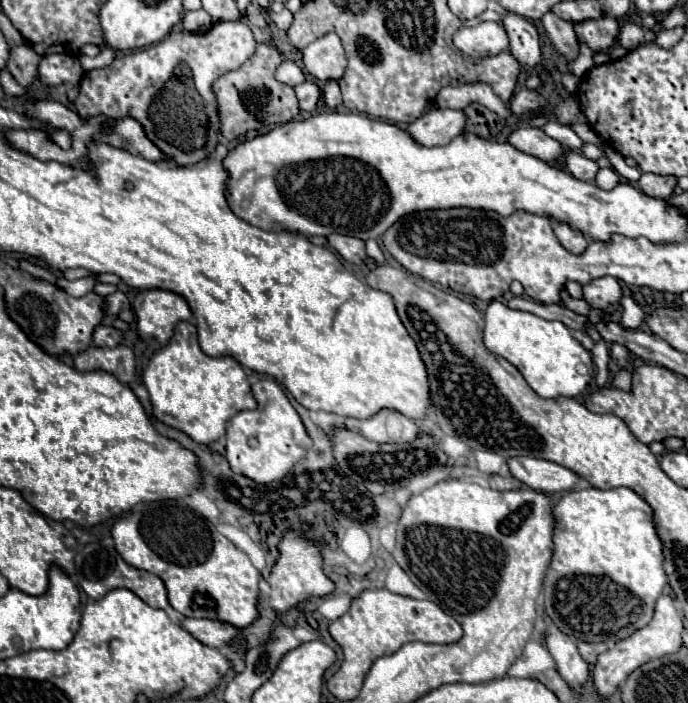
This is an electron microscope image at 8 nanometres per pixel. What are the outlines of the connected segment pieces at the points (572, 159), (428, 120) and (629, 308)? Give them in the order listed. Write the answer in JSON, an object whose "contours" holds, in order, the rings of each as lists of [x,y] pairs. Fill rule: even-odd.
{"contours":[[[[575,151],[565,153],[565,165],[573,177],[583,179],[583,181],[593,181],[595,173],[599,169],[595,161],[591,161],[591,159],[583,157],[581,153],[575,153]]],[[[433,107],[417,121],[413,121],[407,131],[421,145],[447,145],[459,133],[465,131],[467,115],[463,109],[439,109]]],[[[623,297],[623,299],[621,299],[621,305],[623,305],[621,325],[623,325],[625,329],[637,329],[637,327],[641,325],[641,321],[645,319],[643,309],[641,309],[631,297]]]]}

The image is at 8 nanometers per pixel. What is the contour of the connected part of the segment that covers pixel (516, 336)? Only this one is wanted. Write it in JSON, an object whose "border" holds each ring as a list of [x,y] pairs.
{"border":[[[489,301],[489,307],[485,311],[483,343],[493,353],[511,361],[521,371],[529,387],[545,399],[559,395],[577,397],[587,391],[593,379],[595,369],[591,355],[573,337],[569,327],[565,327],[561,321],[547,321],[543,317],[537,317],[529,311],[511,309],[501,301]]]}

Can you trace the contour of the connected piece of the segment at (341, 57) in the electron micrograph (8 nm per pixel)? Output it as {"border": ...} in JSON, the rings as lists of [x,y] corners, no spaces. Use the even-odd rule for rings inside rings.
{"border":[[[327,33],[303,49],[303,63],[311,75],[319,81],[341,79],[347,67],[341,39],[335,33]]]}

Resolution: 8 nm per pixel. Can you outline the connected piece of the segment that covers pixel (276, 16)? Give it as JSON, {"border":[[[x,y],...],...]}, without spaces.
{"border":[[[285,7],[281,13],[271,13],[271,19],[277,23],[279,29],[289,29],[291,21],[293,21],[293,13]]]}

